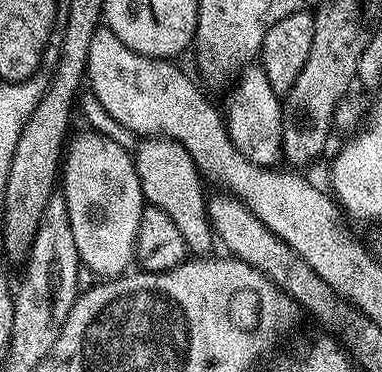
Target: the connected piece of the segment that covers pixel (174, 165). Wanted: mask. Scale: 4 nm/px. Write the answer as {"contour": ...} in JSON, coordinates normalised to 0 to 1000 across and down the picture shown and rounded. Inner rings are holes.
{"contour":[[[390,366],[356,390],[348,422],[377,540],[421,559],[453,591],[484,645],[492,680],[508,691],[550,685],[563,637],[542,581],[542,532],[526,500],[531,478],[492,403],[442,371]]]}

